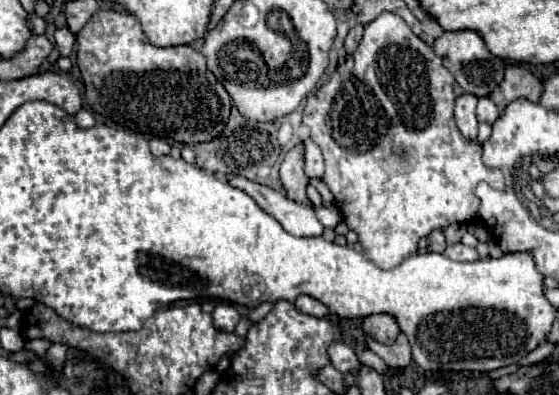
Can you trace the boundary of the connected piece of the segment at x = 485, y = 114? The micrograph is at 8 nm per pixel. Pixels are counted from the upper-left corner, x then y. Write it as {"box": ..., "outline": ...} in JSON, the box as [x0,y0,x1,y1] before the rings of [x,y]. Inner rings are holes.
{"box":[476,97,498,123],"outline":[[[484,97],[484,99],[478,99],[478,107],[476,107],[476,117],[478,117],[478,123],[494,123],[498,119],[498,107],[492,103],[490,97]]]}

